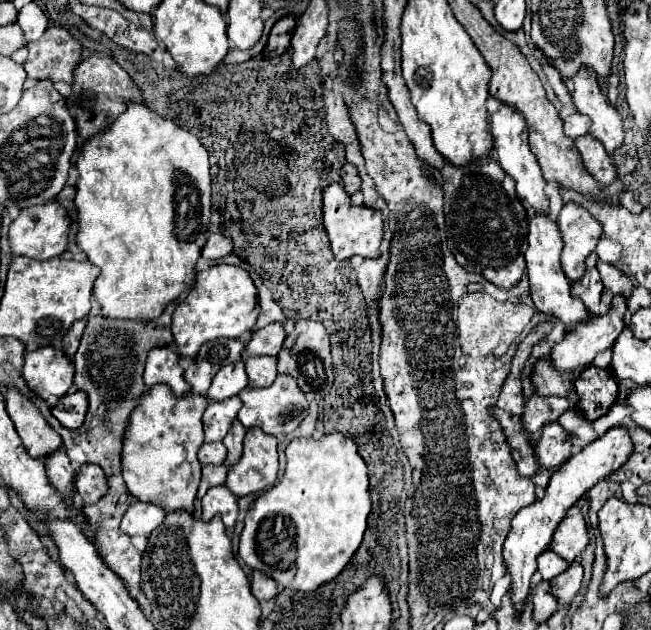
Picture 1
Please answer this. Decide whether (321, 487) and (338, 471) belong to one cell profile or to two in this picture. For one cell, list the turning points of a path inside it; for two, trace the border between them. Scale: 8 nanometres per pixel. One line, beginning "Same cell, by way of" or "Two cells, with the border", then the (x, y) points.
Same cell, by way of (330, 479)

